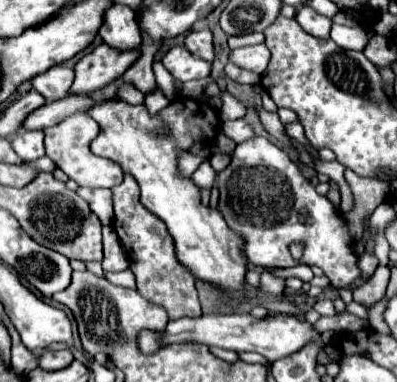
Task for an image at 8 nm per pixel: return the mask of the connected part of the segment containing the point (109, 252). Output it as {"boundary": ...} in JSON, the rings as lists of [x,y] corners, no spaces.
{"boundary":[[[112,225],[102,226],[103,259],[102,269],[104,271],[124,271],[128,269],[128,255],[122,249],[118,235],[114,233]]]}

